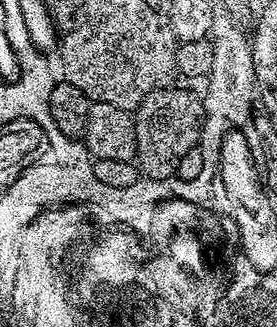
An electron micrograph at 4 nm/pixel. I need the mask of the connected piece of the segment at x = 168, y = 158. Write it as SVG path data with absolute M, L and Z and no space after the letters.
M177 87L157 88L147 94L133 116L137 143L135 163L140 175L146 180L177 176L179 162L191 149L198 147L201 140L205 120L202 97L197 92L195 94Z

